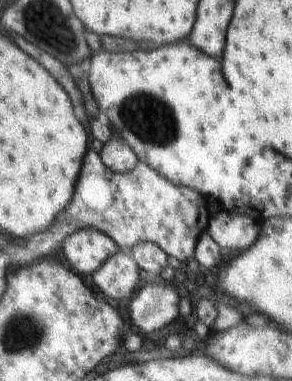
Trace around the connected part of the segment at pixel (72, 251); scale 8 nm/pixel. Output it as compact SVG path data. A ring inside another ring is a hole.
M81 229L69 234L63 244L63 254L75 272L87 278L120 248L103 232Z

